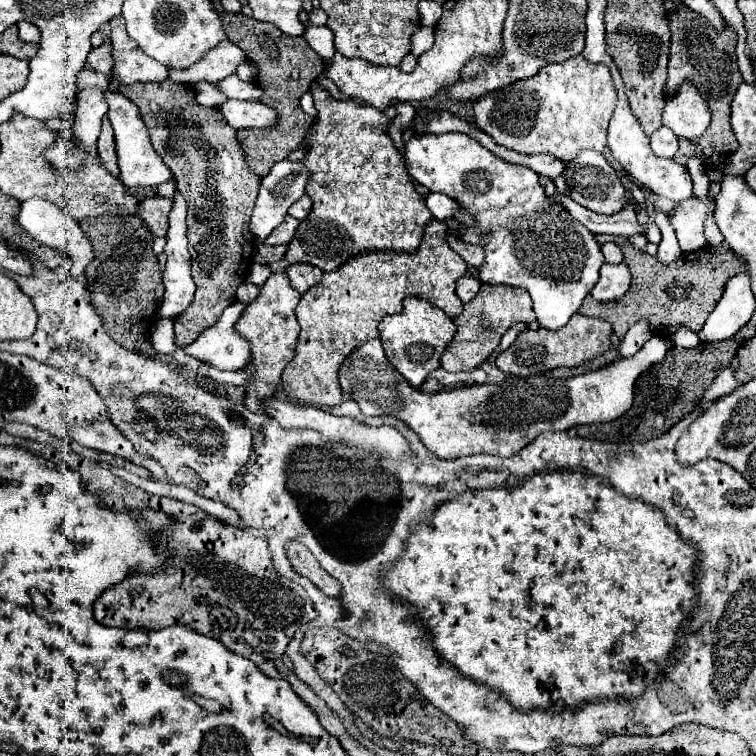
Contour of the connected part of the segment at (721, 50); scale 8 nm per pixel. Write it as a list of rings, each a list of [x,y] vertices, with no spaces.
[[[679,6],[679,16],[669,20],[669,28],[671,28],[671,52],[669,52],[667,96],[673,98],[683,82],[691,82],[711,108],[711,124],[707,126],[703,136],[699,136],[695,142],[679,138],[679,150],[673,156],[673,162],[687,166],[687,160],[695,156],[697,160],[701,160],[701,164],[711,164],[705,160],[711,160],[713,154],[725,158],[731,156],[739,146],[729,124],[731,100],[739,84],[743,82],[735,56],[735,32],[731,32],[731,26],[727,26],[723,32],[715,32],[715,28],[711,28],[709,22],[705,22],[705,18],[687,10],[685,6]]]

